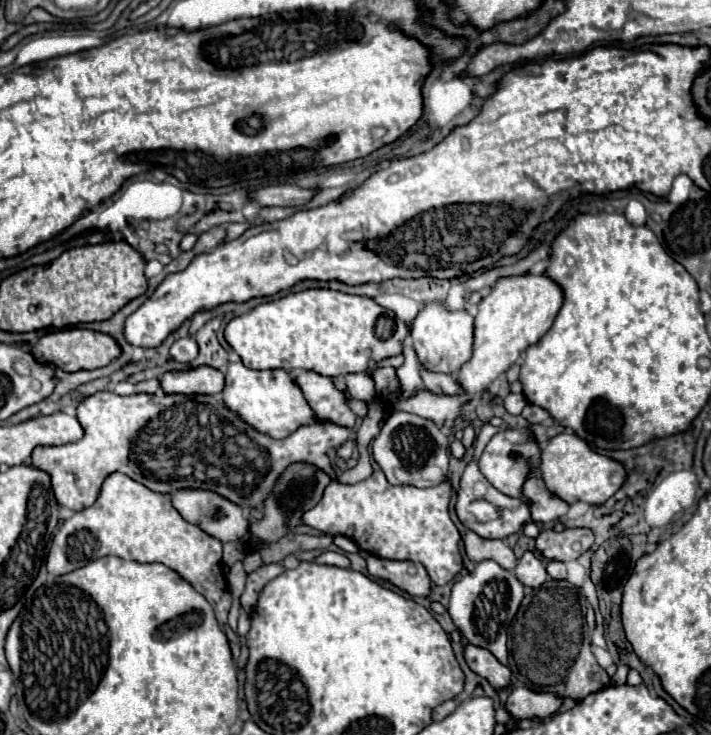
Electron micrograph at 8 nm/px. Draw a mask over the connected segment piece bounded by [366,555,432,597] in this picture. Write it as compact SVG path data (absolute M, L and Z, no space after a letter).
M370 555L366 559L368 573L376 579L390 581L398 589L406 591L412 597L430 597L432 581L426 573L426 569L412 561L388 561Z

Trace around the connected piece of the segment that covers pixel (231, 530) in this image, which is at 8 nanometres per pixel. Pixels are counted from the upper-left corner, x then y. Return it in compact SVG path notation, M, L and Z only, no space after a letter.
M178 489L170 497L188 523L198 525L222 543L238 541L248 533L248 521L242 517L242 509L212 491Z

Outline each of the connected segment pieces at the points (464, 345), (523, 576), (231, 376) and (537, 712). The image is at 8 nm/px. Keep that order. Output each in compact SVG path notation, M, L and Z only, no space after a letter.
M442 303L426 305L416 315L410 327L412 343L414 343L420 365L426 365L426 369L434 369L434 373L450 373L450 375L458 373L458 369L472 357L472 341L474 341L472 323L474 319L468 311L448 313L444 311Z
M524 553L524 557L518 561L518 567L514 569L514 573L522 585L532 587L532 589L542 585L548 579L544 561L540 561L536 557L536 553Z
M242 361L232 363L226 371L226 387L222 391L222 401L228 409L236 411L246 423L250 423L262 433L268 433L274 439L288 437L290 433L294 433L294 429L316 421L314 411L302 397L302 389L298 389L294 377L284 369L254 371L248 369Z
M514 687L506 701L506 711L512 719L546 719L558 707L562 699L554 697L552 693L534 693L526 687Z

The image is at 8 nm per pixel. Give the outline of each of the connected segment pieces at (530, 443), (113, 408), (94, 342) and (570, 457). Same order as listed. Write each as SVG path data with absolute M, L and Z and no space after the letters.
M500 429L486 445L484 453L480 455L478 467L498 491L502 491L510 497L522 497L520 489L522 489L522 483L528 473L528 459L530 459L530 465L538 467L538 445L534 443L534 439L532 437L528 439L528 435L524 435L518 429L508 429L508 431Z
M110 391L94 393L78 407L78 421L84 427L84 437L76 443L68 443L60 447L36 447L32 453L32 465L46 471L52 477L52 489L56 501L62 507L74 511L82 511L90 507L98 499L104 479L114 471L126 471L128 477L140 481L148 489L156 493L166 493L168 491L166 485L162 481L156 481L152 473L144 471L136 463L132 453L132 441L136 439L140 429L148 421L158 417L166 407L170 407L170 399L168 403L164 403L164 399L160 399L158 395L138 393L138 395L120 397Z
M64 329L64 331L56 331L56 333L48 333L40 339L38 345L32 347L32 353L38 361L42 363L52 363L58 369L64 369L68 373L80 371L80 369L98 369L98 367L106 367L110 361L114 361L116 357L120 357L120 345L118 341L114 341L114 337L106 335L106 333L98 333L98 331L90 331L90 329Z
M566 431L566 433L552 437L546 449L542 449L540 479L552 495L556 495L568 505L576 501L584 501L590 505L602 505L606 499L610 499L620 489L620 485L626 479L626 473L620 463L610 461L608 457L602 457L590 451L590 447L580 437Z

